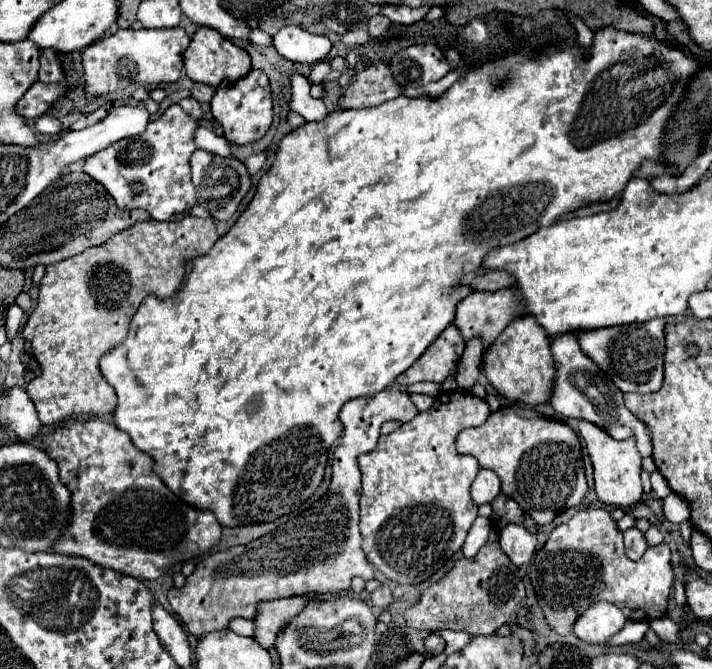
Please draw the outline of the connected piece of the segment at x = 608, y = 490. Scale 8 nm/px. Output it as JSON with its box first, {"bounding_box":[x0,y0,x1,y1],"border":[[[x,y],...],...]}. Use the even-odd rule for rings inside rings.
{"bounding_box":[578,419,642,507],"border":[[[578,419],[578,431],[582,439],[586,441],[586,449],[590,453],[592,465],[594,465],[594,489],[602,503],[618,505],[618,507],[634,507],[642,499],[642,483],[640,483],[640,471],[642,471],[642,457],[636,451],[636,439],[614,439],[604,429],[600,429],[594,423],[588,423],[584,419]]]}

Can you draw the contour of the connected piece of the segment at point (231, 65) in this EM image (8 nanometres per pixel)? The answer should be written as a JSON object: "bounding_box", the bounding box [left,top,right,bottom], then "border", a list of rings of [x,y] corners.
{"bounding_box":[184,29,252,87],"border":[[[198,29],[190,47],[188,47],[188,51],[184,51],[184,67],[186,67],[186,75],[194,83],[218,87],[222,81],[236,83],[238,79],[246,77],[252,69],[252,61],[250,61],[250,55],[244,49],[240,49],[238,45],[234,45],[232,41],[222,37],[218,31]]]}

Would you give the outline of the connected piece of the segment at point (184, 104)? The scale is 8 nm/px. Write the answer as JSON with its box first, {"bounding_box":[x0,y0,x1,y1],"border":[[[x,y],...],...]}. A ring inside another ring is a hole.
{"bounding_box":[180,97,202,119],"border":[[[192,97],[180,101],[180,107],[182,107],[190,117],[194,117],[194,119],[200,119],[200,117],[202,117],[202,107],[200,107],[200,103],[198,103],[196,99],[192,99]]]}

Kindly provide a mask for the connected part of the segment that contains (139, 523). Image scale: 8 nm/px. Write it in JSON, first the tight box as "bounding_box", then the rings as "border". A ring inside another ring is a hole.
{"bounding_box":[44,419,222,579],"border":[[[92,419],[86,423],[72,421],[44,437],[44,443],[48,455],[58,463],[60,481],[72,493],[72,523],[68,531],[60,539],[56,539],[52,551],[62,555],[86,557],[96,565],[110,567],[132,577],[156,579],[162,573],[170,571],[174,565],[202,555],[218,543],[222,527],[218,525],[214,513],[196,509],[180,501],[156,475],[154,459],[136,449],[130,437],[112,423],[104,419]]]}

